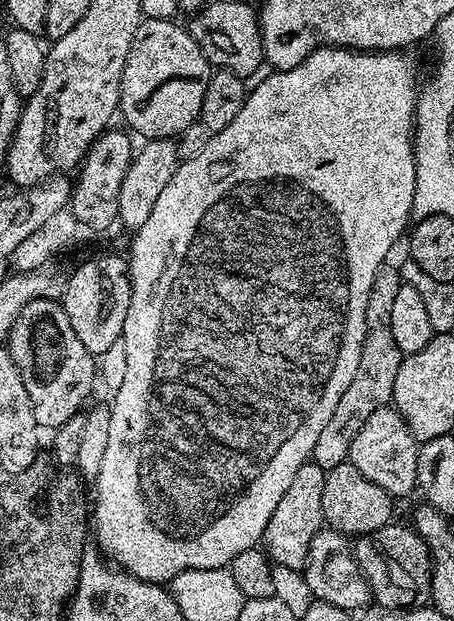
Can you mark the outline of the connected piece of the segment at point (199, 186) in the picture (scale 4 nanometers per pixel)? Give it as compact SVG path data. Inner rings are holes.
M325 46L325 47L322 47L322 48L315 48L315 49L314 49L314 50L313 50L313 52L312 52L312 53L311 53L311 54L309 54L309 55L308 55L308 56L307 56L307 57L306 57L306 59L304 59L304 60L303 60L303 62L302 62L302 63L300 63L300 64L299 64L299 65L298 65L298 66L294 66L294 67L293 67L293 68L291 68L291 69L290 69L290 70L282 70L282 71L281 71L281 72L277 72L277 71L275 71L275 70L272 70L272 71L269 71L269 73L270 73L270 74L269 74L269 76L268 76L268 77L266 77L266 78L265 78L265 80L260 80L260 79L257 79L257 80L256 80L256 81L255 81L255 83L256 83L256 82L257 82L257 84L256 84L256 89L255 89L255 88L254 88L254 87L253 87L253 88L252 88L252 89L251 89L251 91L249 91L249 94L248 94L248 96L247 96L247 97L246 97L246 98L245 98L245 99L244 99L244 105L243 105L243 106L242 106L242 110L238 110L238 114L234 114L234 122L230 122L230 126L226 126L226 130L222 130L222 131L221 131L221 132L217 132L217 133L215 133L215 134L214 134L214 135L213 135L213 136L211 136L211 137L210 137L210 138L209 138L209 140L208 140L208 141L207 141L207 142L206 142L206 146L202 146L202 150L198 150L198 154L194 154L194 155L193 155L193 156L189 156L189 157L187 157L187 159L185 159L185 160L184 160L184 161L183 161L183 163L181 163L181 165L180 165L180 167L179 167L179 168L177 168L177 170L176 170L176 173L175 173L175 174L174 174L174 178L170 178L170 182L169 182L169 183L168 183L168 185L167 185L167 186L166 186L166 190L162 190L162 195L161 195L161 196L159 196L159 197L158 197L158 202L154 202L154 210L150 210L150 218L146 218L146 222L142 222L142 226L141 226L141 227L140 227L140 228L137 228L137 229L135 229L135 232L134 232L134 235L133 235L133 236L136 236L136 237L134 237L134 238L133 238L133 240L132 240L132 253L130 253L130 254L129 254L129 253L127 253L127 256L126 256L126 259L127 259L127 261L128 261L128 275L129 275L129 276L131 276L131 278L132 278L132 293L131 293L131 294L130 294L130 310L126 310L126 322L125 322L125 323L124 323L124 335L123 335L123 337L122 337L122 339L123 339L123 341L124 341L124 345L125 345L125 346L126 346L126 378L122 378L122 386L118 386L118 390L117 390L117 391L116 391L116 392L115 392L115 394L114 394L114 395L113 395L113 396L112 396L112 397L111 397L111 399L112 399L112 400L110 400L110 407L111 407L111 409L112 409L112 413L111 413L111 414L110 414L110 434L109 434L109 435L108 435L108 437L107 437L107 438L106 438L106 451L105 451L105 453L104 453L104 457L103 457L103 458L102 458L102 467L101 467L101 468L100 468L100 469L98 469L98 474L97 474L97 475L96 475L96 478L95 478L95 481L94 481L94 487L96 487L96 505L94 505L94 504L92 504L92 505L91 505L91 508L90 508L90 520L91 520L91 523L92 523L92 524L93 524L93 525L94 525L94 540L95 540L95 536L96 536L96 540L97 540L97 542L98 542L98 543L100 543L100 545L98 545L98 548L99 548L99 551L100 551L100 552L101 552L101 553L103 553L103 555L104 555L104 556L105 556L105 557L107 557L107 559L108 559L108 560L109 560L109 561L112 561L112 562L115 562L115 563L116 563L116 564L117 564L117 565L119 565L119 567L121 567L121 568L123 568L123 569L124 569L124 571L125 571L125 572L129 572L129 574L130 574L130 575L132 575L132 576L133 576L133 577L134 577L134 578L138 578L138 579L139 579L139 580L145 580L145 581L146 581L146 583L148 583L148 584L159 584L159 585L161 585L161 586L164 586L164 585L167 585L167 584L168 584L168 583L169 583L169 582L170 582L170 581L171 581L171 580L172 580L172 579L173 579L173 578L175 578L175 577L176 577L176 576L177 576L177 575L178 575L178 574L182 574L182 573L183 573L183 572L185 572L185 571L186 571L186 570L214 570L214 569L215 569L215 568L228 568L228 567L229 567L229 564L230 564L230 562L231 562L231 560L232 560L232 559L234 559L234 558L237 558L237 557L238 557L238 554L242 554L242 552L243 552L243 551L248 551L248 550L250 550L250 549L251 549L251 548L256 548L256 547L257 547L257 545L259 545L259 544L260 544L260 543L261 543L261 541L263 541L263 539L264 539L264 531L265 531L265 530L266 530L266 522L270 522L270 514L274 514L274 509L276 509L276 507L278 507L278 501L280 501L280 500L281 500L281 499L282 499L282 494L286 494L286 490L287 490L287 489L288 489L288 488L289 488L289 487L290 487L290 481L292 481L292 479L294 479L294 474L298 474L298 466L302 466L302 465L303 465L303 464L307 464L307 463L309 463L309 460L310 460L310 457L311 457L311 454L312 454L312 451L313 451L313 450L314 450L314 442L318 442L318 434L322 434L322 426L326 426L326 422L330 422L330 414L334 414L334 406L338 406L338 398L342 398L342 394L343 394L343 392L345 392L345 391L346 391L346 386L350 386L350 381L351 381L351 380L352 380L352 379L353 379L353 378L354 378L354 370L358 370L358 358L359 358L359 357L360 357L360 355L361 355L361 354L362 354L362 342L363 342L363 341L364 341L364 335L365 335L365 334L366 334L366 298L367 298L367 297L368 297L368 295L369 295L369 294L370 294L370 286L374 286L374 274L378 274L378 270L379 270L379 269L380 269L380 268L382 268L382 267L385 267L385 264L386 264L386 261L387 261L387 260L384 260L384 259L386 259L386 258L387 258L387 256L388 256L388 255L390 255L390 254L391 254L391 252L392 252L392 247L394 247L394 246L395 246L395 244L396 244L396 243L398 243L398 242L399 242L399 240L400 240L400 243L401 243L401 240L402 240L402 237L403 237L403 236L404 236L404 235L405 235L405 232L406 232L406 229L407 229L407 228L408 228L408 227L409 227L409 224L410 224L410 221L411 221L411 220L412 220L412 219L413 219L413 215L412 215L412 203L413 203L413 202L414 202L414 186L415 186L415 185L416 185L416 150L415 150L415 147L414 147L414 129L415 129L415 127L416 127L416 98L417 98L417 95L418 95L418 83L417 83L417 84L416 84L416 64L415 64L415 62L414 62L414 61L412 61L412 60L411 60L411 58L410 58L410 57L408 57L408 55L409 55L409 53L408 53L408 52L407 52L407 51L404 51L404 50L397 50L397 51L394 51L394 52L373 52L373 53L370 53L370 52L361 52L361 51L359 51L359 50L357 50L357 49L355 49L355 48L333 48L333 47L331 47L331 46Z

